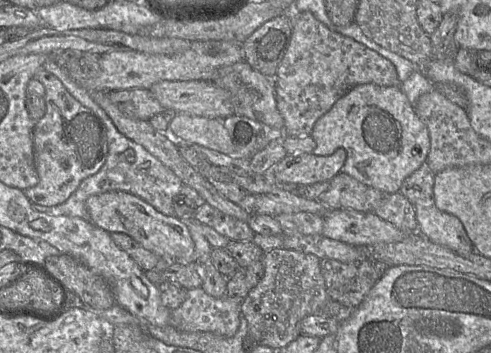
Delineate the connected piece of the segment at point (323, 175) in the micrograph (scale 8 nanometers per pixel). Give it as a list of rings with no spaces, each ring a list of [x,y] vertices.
[[[343,148],[328,156],[316,156],[313,153],[287,154],[273,166],[271,178],[277,184],[297,186],[330,182],[342,171],[346,156]]]

